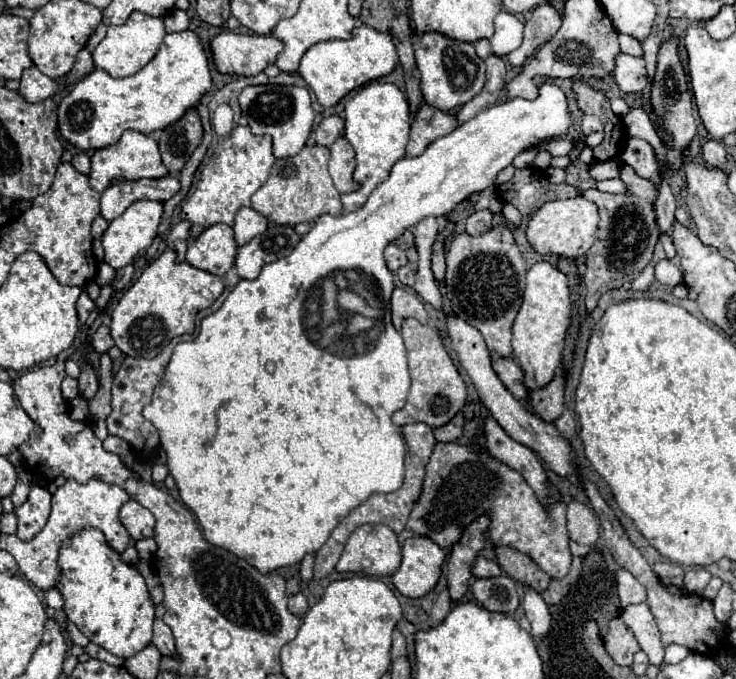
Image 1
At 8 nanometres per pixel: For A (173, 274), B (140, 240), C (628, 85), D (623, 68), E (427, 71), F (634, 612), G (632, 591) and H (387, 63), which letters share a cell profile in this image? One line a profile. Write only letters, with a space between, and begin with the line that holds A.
A
B
C D
E
F
G
H

